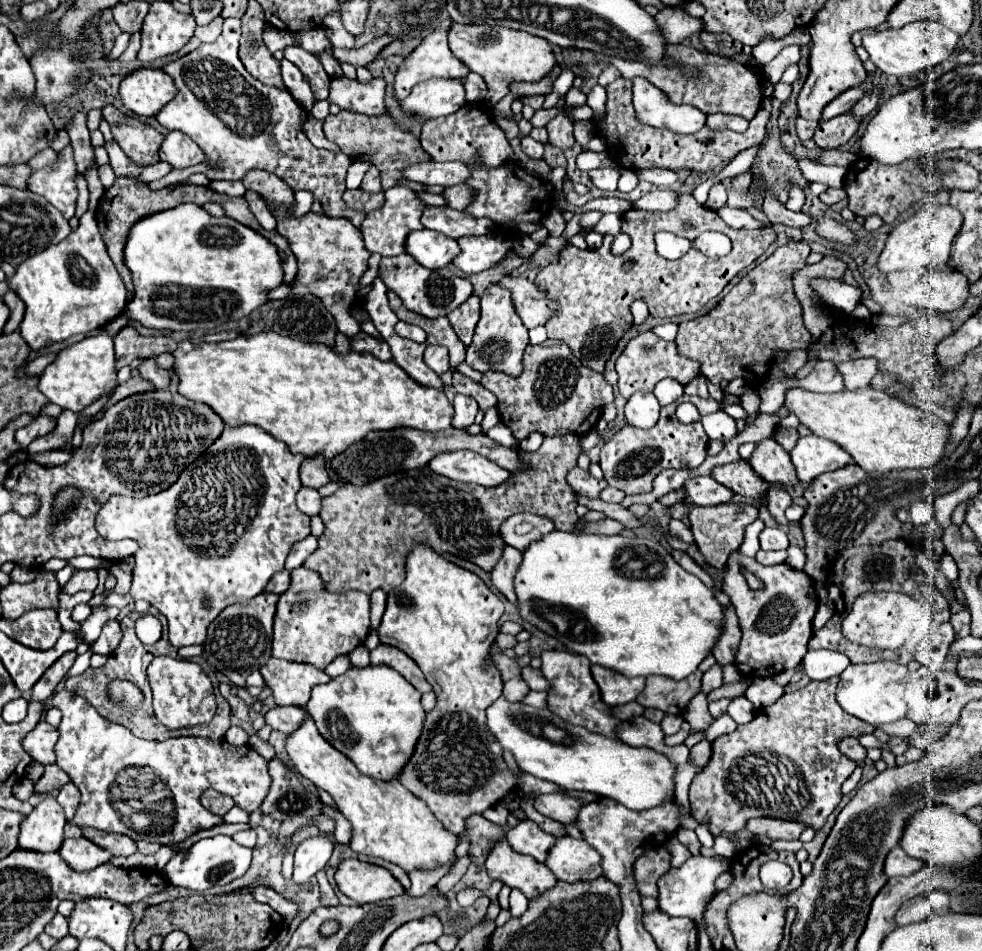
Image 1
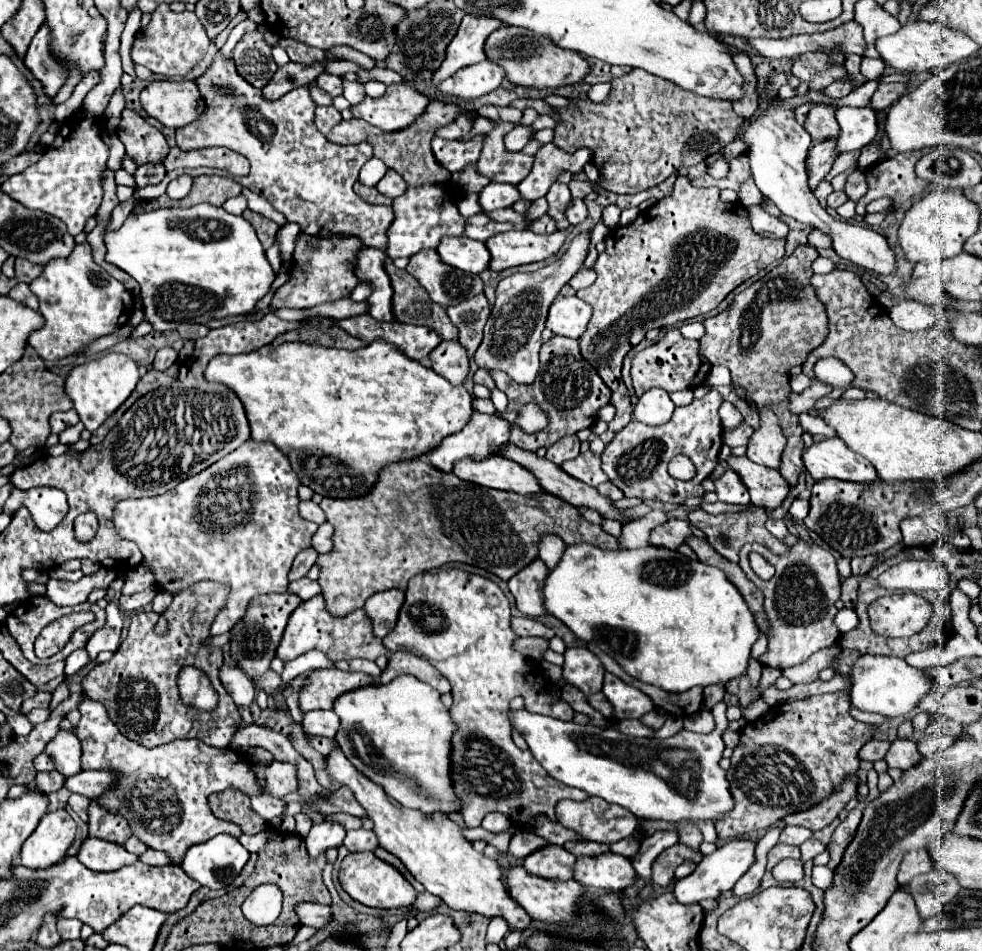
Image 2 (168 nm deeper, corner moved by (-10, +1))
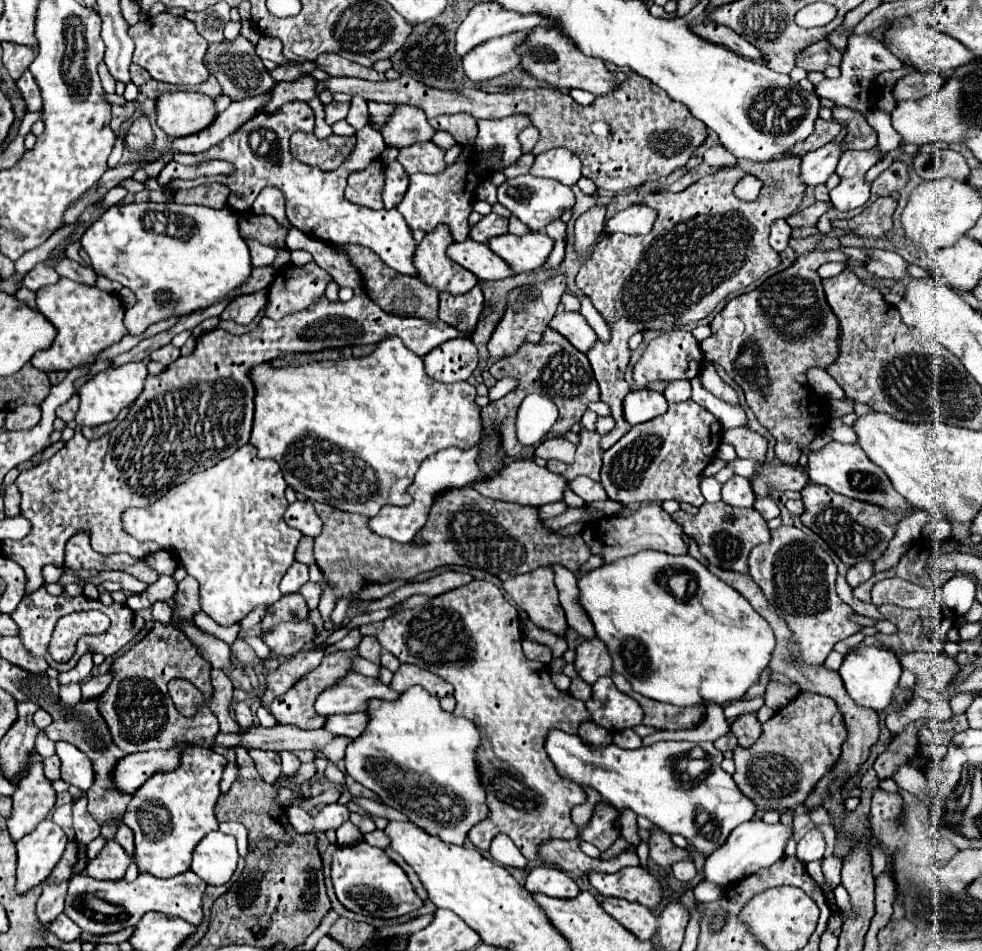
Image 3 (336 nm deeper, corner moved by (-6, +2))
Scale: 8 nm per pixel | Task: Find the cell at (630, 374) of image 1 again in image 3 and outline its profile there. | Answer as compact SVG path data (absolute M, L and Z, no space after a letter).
M672 330L668 334L660 334L658 338L654 338L648 348L644 350L642 358L636 362L634 366L634 384L636 386L644 386L652 380L692 380L694 376L700 374L702 370L702 350L696 342L696 338L692 336L692 332L688 330Z

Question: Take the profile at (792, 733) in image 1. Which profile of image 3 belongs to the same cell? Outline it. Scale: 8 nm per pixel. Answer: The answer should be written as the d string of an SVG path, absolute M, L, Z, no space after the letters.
M800 692L796 700L762 724L762 734L752 746L734 748L736 772L732 778L760 810L792 810L806 800L816 782L840 758L844 740L846 724L836 702L822 694Z

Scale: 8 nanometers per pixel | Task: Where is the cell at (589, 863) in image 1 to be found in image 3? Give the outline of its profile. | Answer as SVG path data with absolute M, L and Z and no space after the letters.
M630 866L622 868L614 874L602 874L602 872L588 872L586 874L590 884L604 896L604 898L624 898L638 904L644 904L648 908L658 906L662 898L662 888L658 880L644 870L642 866Z

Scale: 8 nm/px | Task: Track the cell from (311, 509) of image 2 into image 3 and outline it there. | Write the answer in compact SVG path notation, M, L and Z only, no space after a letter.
M294 502L288 506L284 520L288 526L300 530L304 536L318 536L322 530L322 520L318 518L312 502Z

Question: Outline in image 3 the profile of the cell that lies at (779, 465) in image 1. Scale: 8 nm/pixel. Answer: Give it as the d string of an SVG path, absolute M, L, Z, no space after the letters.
M734 428L724 432L724 442L732 444L738 458L752 458L756 462L766 462L768 440L750 428Z

